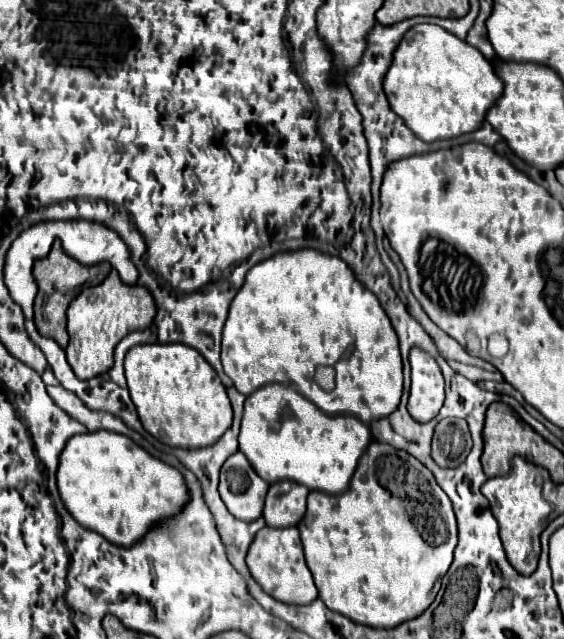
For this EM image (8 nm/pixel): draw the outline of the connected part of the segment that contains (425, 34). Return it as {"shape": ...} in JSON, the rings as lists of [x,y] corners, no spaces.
{"shape":[[[419,24],[415,26],[415,30],[411,28],[405,34],[405,38],[401,40],[399,48],[393,54],[393,64],[385,76],[383,88],[391,104],[391,110],[397,116],[401,116],[405,124],[425,142],[449,140],[449,138],[479,130],[481,124],[485,122],[489,108],[503,94],[503,82],[495,74],[493,62],[487,60],[477,48],[459,40],[451,32],[437,28],[435,24]]]}

